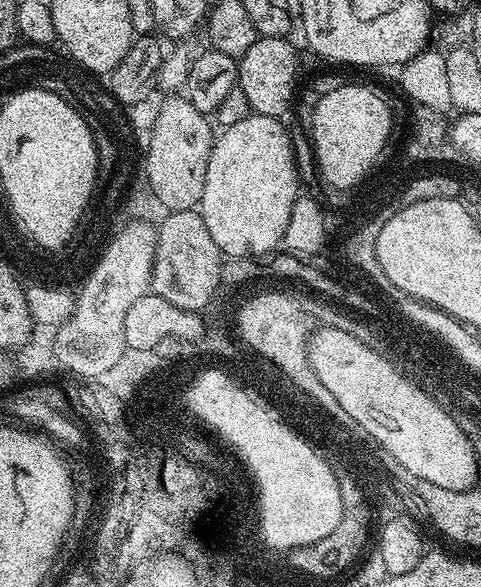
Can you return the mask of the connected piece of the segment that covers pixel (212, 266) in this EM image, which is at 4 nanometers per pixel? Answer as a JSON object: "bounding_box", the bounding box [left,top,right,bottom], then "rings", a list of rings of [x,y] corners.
{"bounding_box":[150,208,224,313],"rings":[[[190,208],[167,212],[164,217],[163,221],[158,221],[155,234],[150,291],[165,298],[165,302],[173,302],[173,306],[181,310],[202,313],[203,307],[214,298],[215,291],[221,288],[224,253],[219,251],[217,242],[213,242],[213,234],[209,234],[209,226],[205,226],[202,212]]]}

